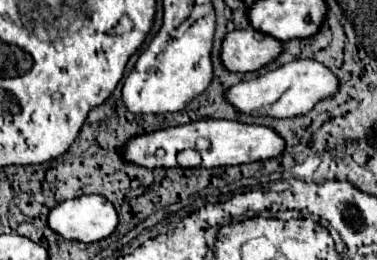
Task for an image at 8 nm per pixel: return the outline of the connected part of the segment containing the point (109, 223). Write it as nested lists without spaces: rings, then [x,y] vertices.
[[[78,196],[60,202],[48,214],[48,226],[66,240],[98,242],[108,238],[118,224],[114,206],[104,196]]]

